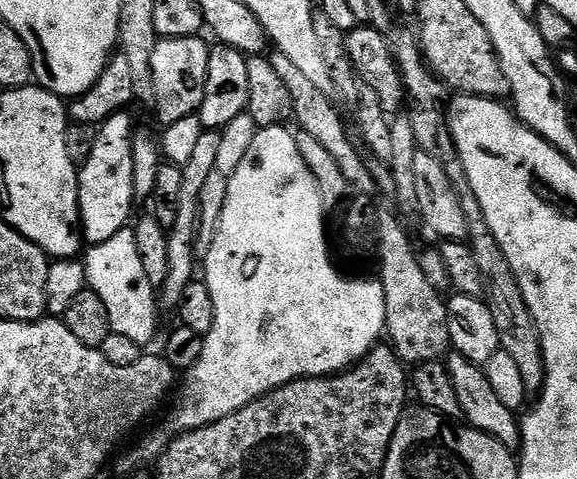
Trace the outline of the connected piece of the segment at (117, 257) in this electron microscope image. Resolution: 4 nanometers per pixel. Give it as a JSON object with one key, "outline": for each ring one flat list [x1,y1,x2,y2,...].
{"outline":[[132,228,120,229,111,235,111,239,107,239,107,243,89,245,83,253,83,264,88,288,103,301,103,307,107,309,110,330,131,339,131,343,148,347,157,333,157,305,153,299,155,286,151,279,147,279,147,271,143,271,143,261,139,259]]}

